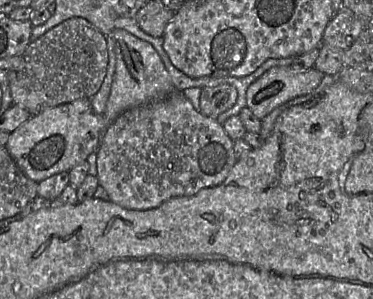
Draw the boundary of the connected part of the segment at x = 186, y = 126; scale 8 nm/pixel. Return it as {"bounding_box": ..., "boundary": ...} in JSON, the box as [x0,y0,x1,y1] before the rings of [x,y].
{"bounding_box":[97,91,238,210],"boundary":[[[174,91],[163,99],[155,100],[124,111],[107,126],[97,149],[97,178],[99,184],[107,191],[110,201],[128,209],[147,210],[158,207],[170,198],[194,195],[203,188],[221,184],[238,160],[234,153],[233,146],[234,141],[228,136],[218,120],[209,118],[197,111],[190,100],[183,95],[182,91]]]}

